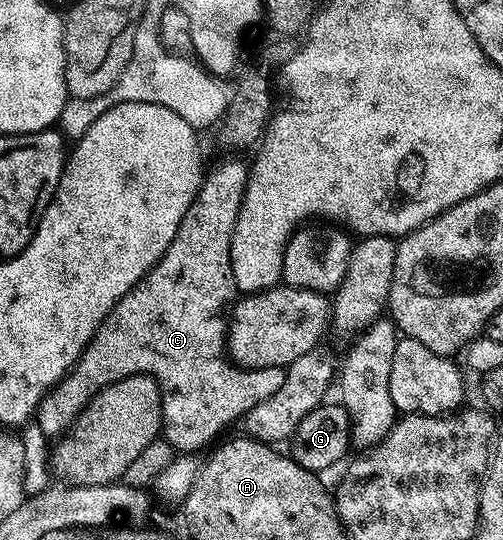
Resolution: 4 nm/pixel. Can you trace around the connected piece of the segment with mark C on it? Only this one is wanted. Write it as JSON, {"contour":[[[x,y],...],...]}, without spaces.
{"contour":[[[227,159],[204,174],[201,189],[193,205],[189,205],[185,213],[177,229],[177,237],[169,241],[169,249],[165,249],[165,253],[157,261],[157,265],[149,269],[147,276],[133,289],[129,289],[129,293],[125,293],[121,301],[117,301],[115,308],[108,313],[89,341],[82,357],[43,396],[37,412],[41,434],[59,437],[70,431],[75,418],[91,404],[93,396],[101,393],[101,389],[105,389],[110,383],[128,379],[131,375],[150,375],[159,383],[159,391],[163,395],[167,444],[179,453],[199,453],[206,443],[214,444],[230,423],[235,423],[238,419],[240,422],[247,416],[253,405],[261,405],[265,397],[273,397],[273,393],[281,389],[281,381],[285,381],[284,368],[246,368],[236,365],[228,358],[228,324],[224,316],[223,319],[219,316],[223,310],[228,310],[229,304],[237,295],[231,264],[231,242],[237,213],[243,204],[248,174],[248,164],[238,163],[235,159]]]}

